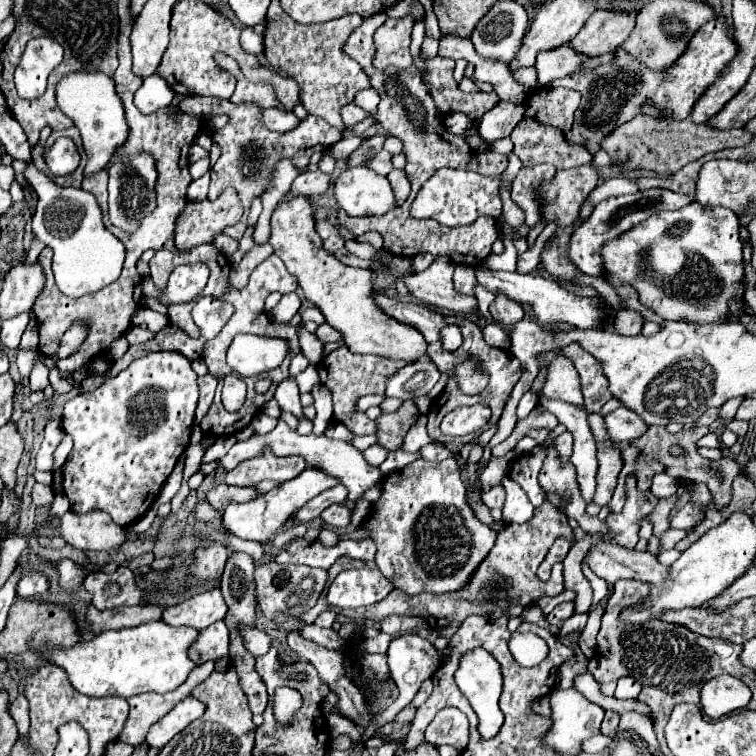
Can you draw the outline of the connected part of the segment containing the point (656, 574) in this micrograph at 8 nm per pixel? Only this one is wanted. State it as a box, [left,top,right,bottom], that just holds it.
[588,540,670,584]

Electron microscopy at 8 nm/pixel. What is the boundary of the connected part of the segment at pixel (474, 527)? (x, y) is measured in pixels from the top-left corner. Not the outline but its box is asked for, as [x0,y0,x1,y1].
[360,458,496,594]

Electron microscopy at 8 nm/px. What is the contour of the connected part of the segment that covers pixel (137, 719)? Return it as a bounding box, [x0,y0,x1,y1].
[120,660,214,746]

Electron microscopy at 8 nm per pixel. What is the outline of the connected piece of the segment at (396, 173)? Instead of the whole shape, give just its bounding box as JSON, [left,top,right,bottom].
[388,170,410,206]

